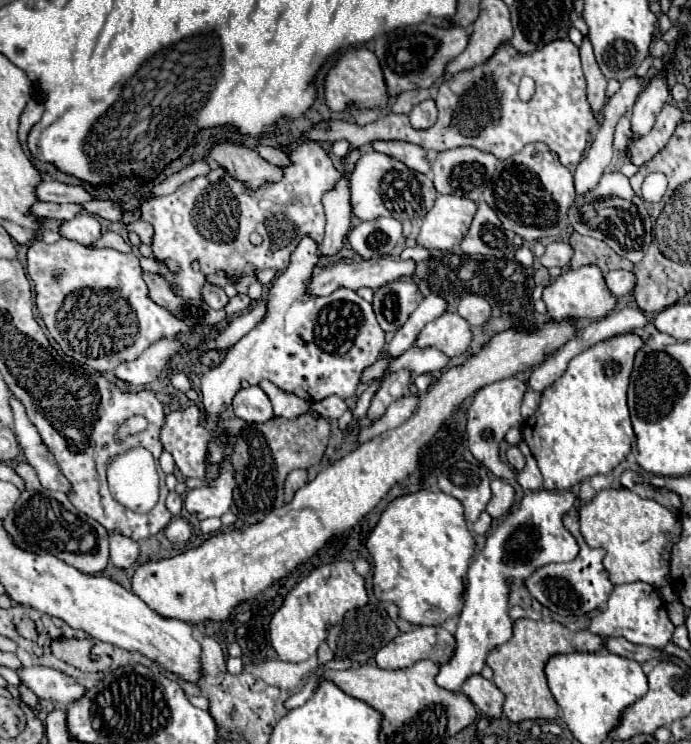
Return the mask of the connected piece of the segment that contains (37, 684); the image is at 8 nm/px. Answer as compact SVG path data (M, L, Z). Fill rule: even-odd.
M21 667L17 675L39 699L49 699L61 707L67 707L85 693L83 685L69 685L67 675L49 667Z

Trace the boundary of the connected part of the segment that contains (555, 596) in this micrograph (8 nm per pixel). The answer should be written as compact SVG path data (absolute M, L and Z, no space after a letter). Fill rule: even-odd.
M565 515L563 519L565 527L571 531L571 535L577 539L579 543L579 555L569 561L569 563L551 563L541 567L539 571L535 571L527 581L527 589L529 593L547 609L551 609L553 613L559 615L575 615L575 617L583 617L587 613L591 613L593 609L599 609L611 595L613 591L613 583L601 563L601 549L591 549L585 539L579 533L579 517L575 515Z

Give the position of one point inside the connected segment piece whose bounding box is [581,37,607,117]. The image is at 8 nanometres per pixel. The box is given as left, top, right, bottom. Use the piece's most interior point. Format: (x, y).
(596, 83)

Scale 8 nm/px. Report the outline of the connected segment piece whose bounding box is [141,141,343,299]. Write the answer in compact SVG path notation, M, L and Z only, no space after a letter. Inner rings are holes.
M313 141L291 149L289 159L293 163L283 169L283 181L269 183L255 191L233 179L223 167L217 167L205 177L183 183L171 195L143 203L141 219L155 229L151 243L155 259L163 263L171 259L179 265L179 271L173 273L175 285L169 285L175 295L183 299L201 299L201 293L193 293L193 285L203 285L207 275L217 269L223 269L227 277L255 275L261 269L285 271L291 251L295 251L303 237L311 237L321 245L325 233L321 197L331 191L343 175L333 167L329 155ZM251 233L263 237L261 245L251 245ZM195 259L201 263L199 271L191 271Z

